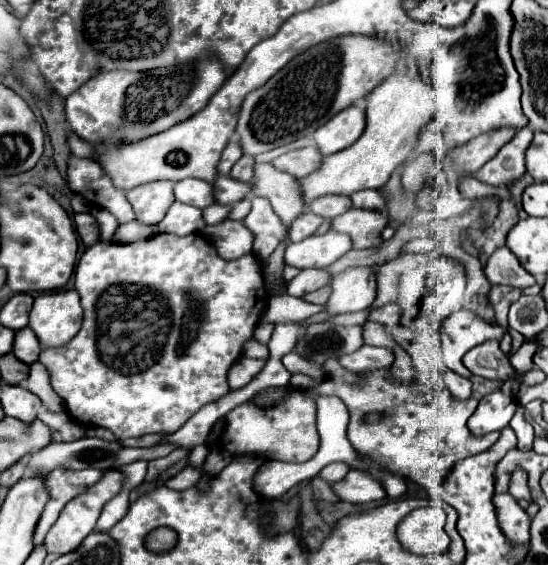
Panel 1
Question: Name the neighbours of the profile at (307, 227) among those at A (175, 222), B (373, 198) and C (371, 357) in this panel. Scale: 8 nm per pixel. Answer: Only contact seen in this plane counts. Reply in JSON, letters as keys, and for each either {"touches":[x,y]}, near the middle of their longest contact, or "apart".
{"A":"apart","B":"apart","C":"apart"}

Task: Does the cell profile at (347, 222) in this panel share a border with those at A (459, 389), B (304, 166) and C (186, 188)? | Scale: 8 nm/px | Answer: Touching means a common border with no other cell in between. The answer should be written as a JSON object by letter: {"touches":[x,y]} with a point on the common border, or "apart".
{"A":"apart","B":"apart","C":"apart"}

